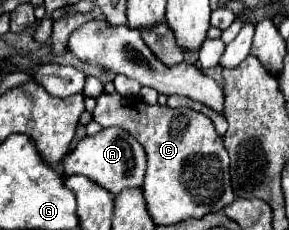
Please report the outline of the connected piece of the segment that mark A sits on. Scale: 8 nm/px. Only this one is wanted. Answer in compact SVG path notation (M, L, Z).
M105 128L95 136L85 136L69 154L63 158L63 176L83 174L95 184L117 196L125 188L141 188L147 168L143 146L121 128Z

